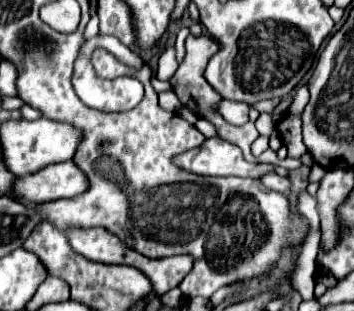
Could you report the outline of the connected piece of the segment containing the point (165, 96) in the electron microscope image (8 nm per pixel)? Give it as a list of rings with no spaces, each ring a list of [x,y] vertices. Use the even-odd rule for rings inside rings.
[[[173,90],[159,93],[158,100],[159,105],[163,110],[169,112],[175,112],[175,110],[181,110],[181,106],[179,106],[179,100],[177,100],[177,96],[173,92]]]

